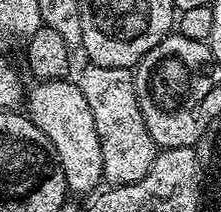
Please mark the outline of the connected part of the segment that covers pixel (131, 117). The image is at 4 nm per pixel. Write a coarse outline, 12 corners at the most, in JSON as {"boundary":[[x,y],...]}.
{"boundary":[[133,69],[78,77],[102,146],[103,183],[126,186],[158,149]]}

